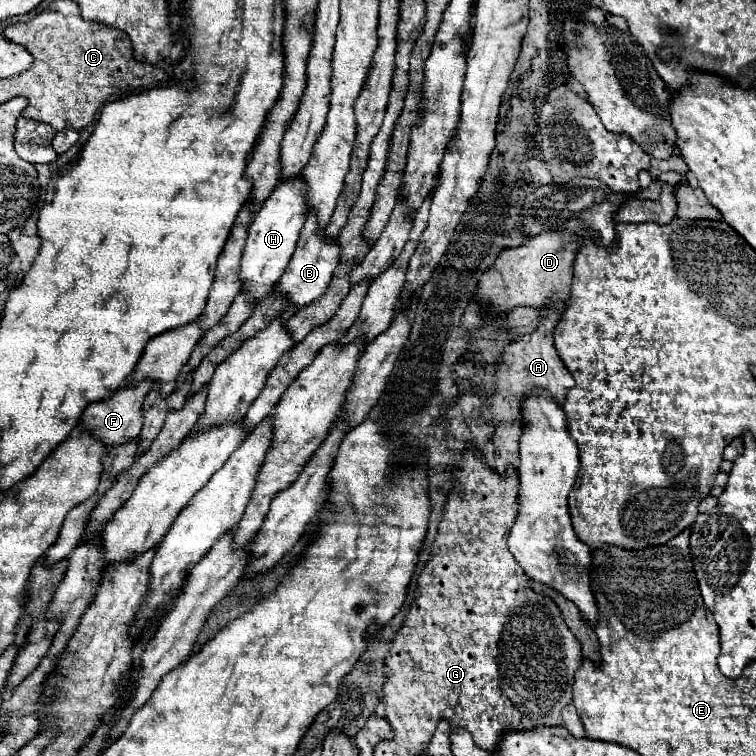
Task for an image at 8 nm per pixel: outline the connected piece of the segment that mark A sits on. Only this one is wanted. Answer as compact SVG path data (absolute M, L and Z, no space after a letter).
M556 303L554 307L544 307L542 311L546 315L546 321L542 321L534 333L524 335L518 341L510 343L506 347L504 361L496 367L496 395L490 403L490 411L496 421L496 433L492 443L494 443L494 455L496 455L496 471L500 475L504 475L508 467L518 469L518 439L524 429L524 417L522 417L524 397L528 397L532 389L542 389L550 393L550 397L556 403L564 403L566 391L574 387L574 379L568 373L568 369L564 369L564 363L560 361L552 341L554 327L564 311L564 305Z

